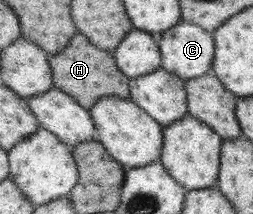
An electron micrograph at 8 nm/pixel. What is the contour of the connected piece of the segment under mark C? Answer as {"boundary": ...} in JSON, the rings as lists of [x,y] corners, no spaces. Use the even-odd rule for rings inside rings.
{"boundary":[[[182,21],[175,28],[160,33],[158,40],[161,53],[163,53],[162,67],[165,70],[175,73],[185,81],[205,76],[211,72],[212,63],[216,57],[216,38],[209,30],[203,29],[200,25]]]}

